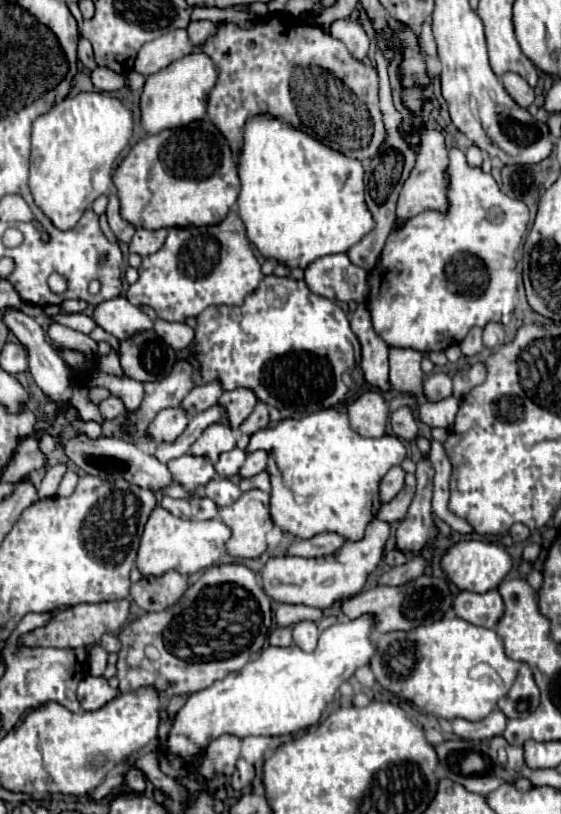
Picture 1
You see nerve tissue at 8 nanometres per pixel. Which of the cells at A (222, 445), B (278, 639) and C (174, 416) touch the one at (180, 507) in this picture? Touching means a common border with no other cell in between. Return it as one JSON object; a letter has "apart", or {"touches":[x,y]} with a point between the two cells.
{"A":"apart","B":"apart","C":"apart"}

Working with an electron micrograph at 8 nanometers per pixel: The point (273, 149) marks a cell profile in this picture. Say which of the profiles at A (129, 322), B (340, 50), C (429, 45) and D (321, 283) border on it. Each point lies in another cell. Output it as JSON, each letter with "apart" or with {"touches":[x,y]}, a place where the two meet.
{"A":"apart","B":{"touches":[299,129]},"C":"apart","D":{"touches":[324,255]}}

